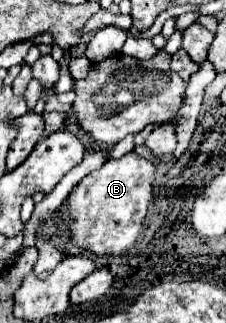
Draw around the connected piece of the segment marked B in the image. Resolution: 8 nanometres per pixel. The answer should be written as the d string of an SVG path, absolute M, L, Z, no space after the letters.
M135 151L121 159L109 159L99 171L83 177L67 197L67 205L71 205L73 223L69 227L73 231L73 243L89 247L95 257L115 257L133 247L143 227L149 201L153 201L153 179L155 167Z

